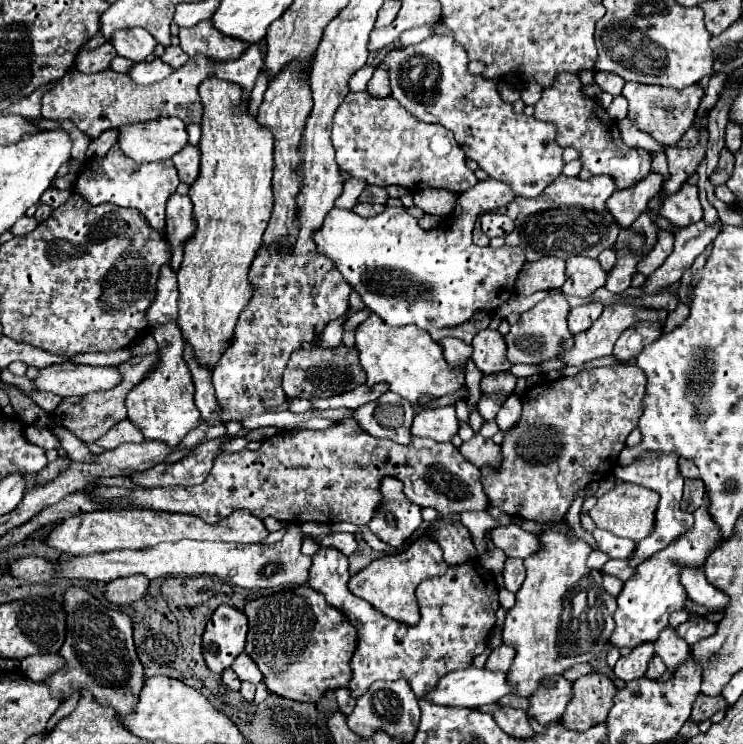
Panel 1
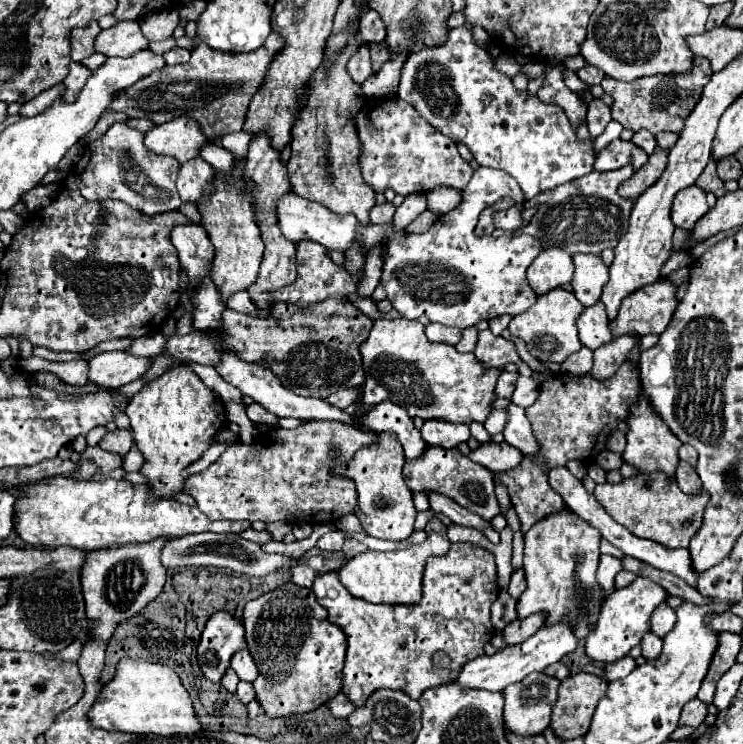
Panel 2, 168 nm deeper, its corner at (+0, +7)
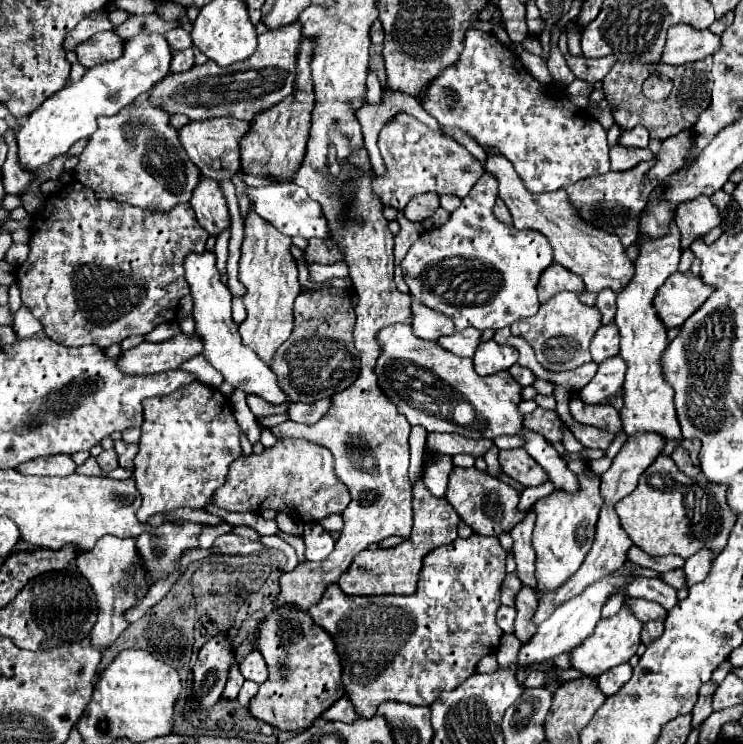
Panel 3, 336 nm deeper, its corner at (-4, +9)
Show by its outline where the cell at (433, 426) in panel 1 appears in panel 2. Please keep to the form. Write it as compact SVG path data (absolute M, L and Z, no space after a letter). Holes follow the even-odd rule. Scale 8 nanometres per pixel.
M425 421L421 429L421 437L429 447L443 447L453 449L461 443L467 443L471 433L467 425L455 425L447 421Z

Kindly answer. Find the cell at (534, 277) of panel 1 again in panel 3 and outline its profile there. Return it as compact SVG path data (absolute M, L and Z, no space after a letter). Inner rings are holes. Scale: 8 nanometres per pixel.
M551 263L539 277L537 283L537 293L539 293L539 301L545 303L549 301L555 293L559 291L573 291L579 293L581 289L585 289L583 277L575 275L573 271L567 271L567 267L561 267L559 263Z

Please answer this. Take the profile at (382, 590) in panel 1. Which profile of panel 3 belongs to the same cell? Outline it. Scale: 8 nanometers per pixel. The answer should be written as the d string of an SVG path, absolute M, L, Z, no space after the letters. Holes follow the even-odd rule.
M423 481L413 487L413 513L415 525L409 539L391 549L365 549L359 553L351 567L341 575L339 587L347 595L413 595L417 589L417 577L423 563L423 557L431 553L439 545L447 545L457 539L457 523L459 515L445 499L435 499Z

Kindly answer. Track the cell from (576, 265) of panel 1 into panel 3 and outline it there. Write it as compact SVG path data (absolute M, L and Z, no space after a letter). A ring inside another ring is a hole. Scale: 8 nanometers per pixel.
M603 289L597 293L597 303L595 307L601 311L603 315L603 323L613 321L615 317L615 293L611 289Z

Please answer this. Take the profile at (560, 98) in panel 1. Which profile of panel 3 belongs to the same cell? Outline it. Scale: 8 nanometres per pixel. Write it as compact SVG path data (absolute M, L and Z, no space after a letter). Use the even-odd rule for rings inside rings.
M615 143L609 149L609 159L611 159L611 170L627 171L635 167L641 161L651 161L655 155L651 149L635 149L635 147L625 147L621 143Z

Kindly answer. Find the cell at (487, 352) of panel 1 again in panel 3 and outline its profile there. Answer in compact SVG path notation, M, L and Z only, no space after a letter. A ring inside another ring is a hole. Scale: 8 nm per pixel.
M489 339L489 341L479 343L473 363L475 363L475 371L479 375L493 375L493 373L499 373L499 371L515 365L517 357L519 357L519 353L515 347L499 345L493 339Z

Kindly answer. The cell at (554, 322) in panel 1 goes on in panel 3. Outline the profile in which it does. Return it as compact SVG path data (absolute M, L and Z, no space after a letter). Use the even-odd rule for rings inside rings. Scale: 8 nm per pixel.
M559 291L553 295L547 303L541 305L535 317L519 319L519 323L511 325L511 333L523 337L535 351L537 361L547 369L547 371L569 371L575 369L583 363L591 361L589 355L589 341L591 335L599 329L601 325L601 315L597 307L589 307L577 299L575 293L571 291Z

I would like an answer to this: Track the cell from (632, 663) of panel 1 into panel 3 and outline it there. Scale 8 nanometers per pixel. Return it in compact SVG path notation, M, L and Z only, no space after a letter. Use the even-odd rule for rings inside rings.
M623 663L623 665L617 665L605 673L601 673L597 677L597 683L599 683L599 689L609 697L613 693L617 693L629 679L631 679L631 671L633 667L629 663Z

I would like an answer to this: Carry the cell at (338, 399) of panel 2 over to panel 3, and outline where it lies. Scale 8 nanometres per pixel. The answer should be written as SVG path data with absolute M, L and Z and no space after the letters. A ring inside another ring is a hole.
M323 397L319 401L313 403L293 403L289 405L289 419L297 421L297 423L317 423L323 415L329 413L333 399L331 397Z

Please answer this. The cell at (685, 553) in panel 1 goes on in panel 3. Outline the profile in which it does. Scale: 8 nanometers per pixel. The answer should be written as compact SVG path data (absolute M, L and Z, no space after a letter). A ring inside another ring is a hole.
M623 605L617 615L601 619L597 623L597 627L595 627L595 635L591 635L589 639L585 639L571 653L573 667L579 669L585 675L597 677L597 675L601 675L603 671L607 671L607 669L611 669L615 665L627 663L637 653L637 647L641 645L641 629L643 629L643 623L633 615L633 611L629 609L629 605Z

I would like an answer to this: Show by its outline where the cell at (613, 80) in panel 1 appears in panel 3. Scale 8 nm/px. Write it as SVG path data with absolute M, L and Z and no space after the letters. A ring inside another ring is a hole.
M567 55L565 59L567 59L569 69L575 73L575 77L583 79L587 83L601 81L609 73L609 69L613 67L613 63L615 63L613 55L607 55L607 57L601 57L601 59L587 59L583 55L579 55L579 57Z

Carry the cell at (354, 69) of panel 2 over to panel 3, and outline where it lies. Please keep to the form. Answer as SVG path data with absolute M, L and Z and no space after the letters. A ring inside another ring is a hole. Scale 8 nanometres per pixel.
M369 71L369 77L367 77L367 101L369 103L379 103L379 97L381 97L381 83L379 83L377 75L373 71Z

